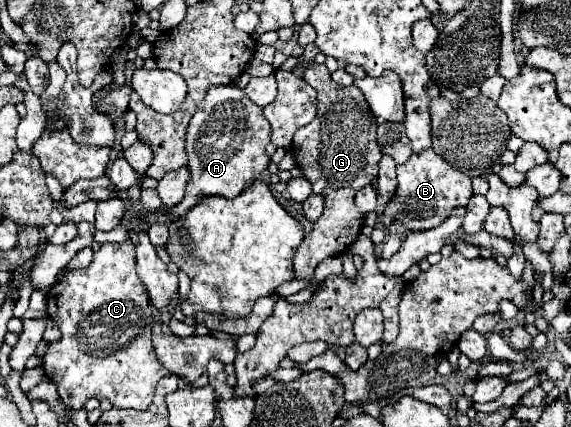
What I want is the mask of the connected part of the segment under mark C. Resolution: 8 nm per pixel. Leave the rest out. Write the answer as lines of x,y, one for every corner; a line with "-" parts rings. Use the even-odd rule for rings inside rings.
130,239
122,243
104,243
86,269
76,269
50,287
48,315
58,323
62,339
50,343
44,357
44,373
58,385
58,395
70,409
82,409
90,397
100,401
108,399
118,409
148,409
154,399
156,383
170,375
158,361
150,343
152,305
148,303
148,293
136,273
134,261
136,253

